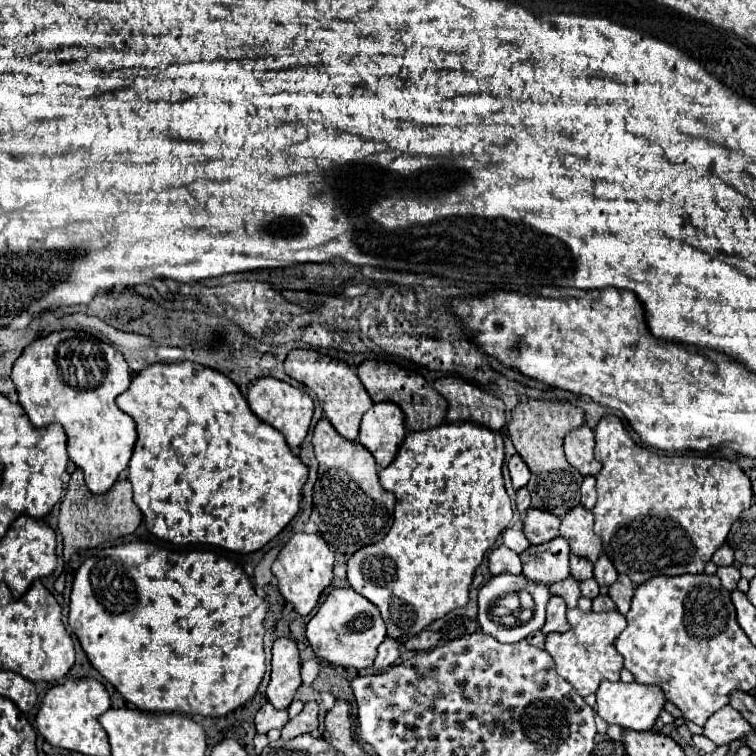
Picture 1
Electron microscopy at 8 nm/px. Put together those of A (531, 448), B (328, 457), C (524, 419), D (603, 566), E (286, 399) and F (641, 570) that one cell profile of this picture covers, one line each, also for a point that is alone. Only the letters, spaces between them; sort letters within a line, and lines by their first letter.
A C
B
D
E
F

